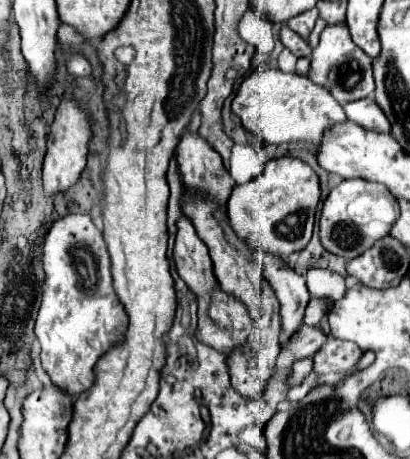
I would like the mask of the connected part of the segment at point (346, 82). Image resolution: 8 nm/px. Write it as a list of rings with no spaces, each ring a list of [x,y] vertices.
[[[335,23],[327,25],[321,33],[319,45],[313,49],[313,59],[311,59],[311,71],[309,79],[327,87],[329,93],[345,105],[345,101],[357,101],[361,97],[367,97],[373,93],[375,83],[373,83],[373,71],[371,71],[371,61],[365,57],[365,53],[353,43],[349,25],[347,23]]]

